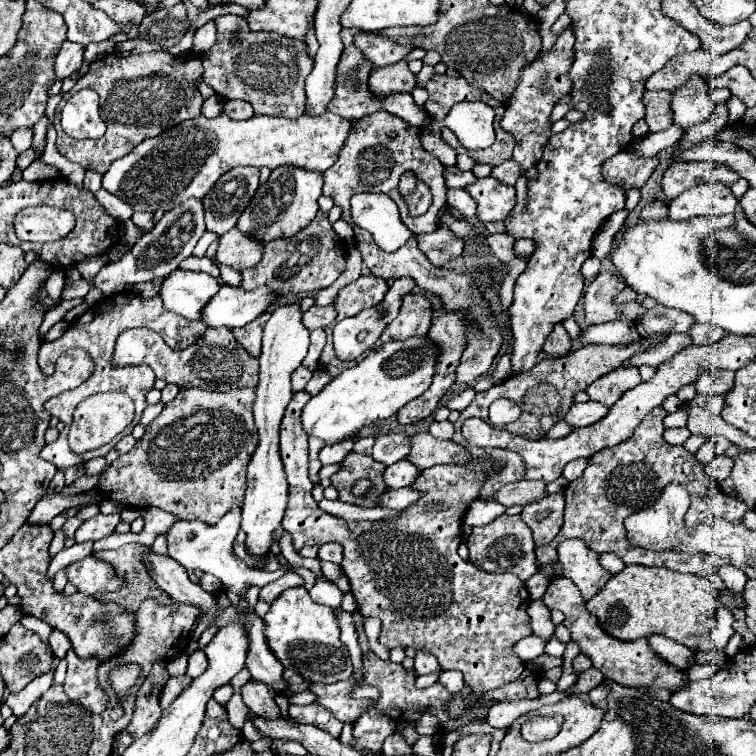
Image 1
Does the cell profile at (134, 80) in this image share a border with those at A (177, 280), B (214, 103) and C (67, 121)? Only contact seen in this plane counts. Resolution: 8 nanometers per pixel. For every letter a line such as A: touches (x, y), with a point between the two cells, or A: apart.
A: apart
B: touches (201, 107)
C: touches (99, 114)

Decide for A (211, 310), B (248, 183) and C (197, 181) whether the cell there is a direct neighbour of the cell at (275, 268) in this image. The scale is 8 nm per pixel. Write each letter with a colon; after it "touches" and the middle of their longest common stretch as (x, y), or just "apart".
A: touches (261, 285)
B: apart
C: apart

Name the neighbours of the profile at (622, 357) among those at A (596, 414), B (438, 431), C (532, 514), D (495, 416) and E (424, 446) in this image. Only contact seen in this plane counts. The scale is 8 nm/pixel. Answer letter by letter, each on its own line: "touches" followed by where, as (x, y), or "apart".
A: touches (569, 411)
B: touches (454, 430)
C: apart
D: touches (508, 399)
E: touches (459, 443)

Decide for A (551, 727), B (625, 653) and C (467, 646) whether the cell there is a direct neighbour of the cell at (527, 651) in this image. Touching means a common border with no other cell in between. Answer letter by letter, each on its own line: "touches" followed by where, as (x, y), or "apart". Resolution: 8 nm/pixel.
A: apart
B: apart
C: touches (516, 653)

